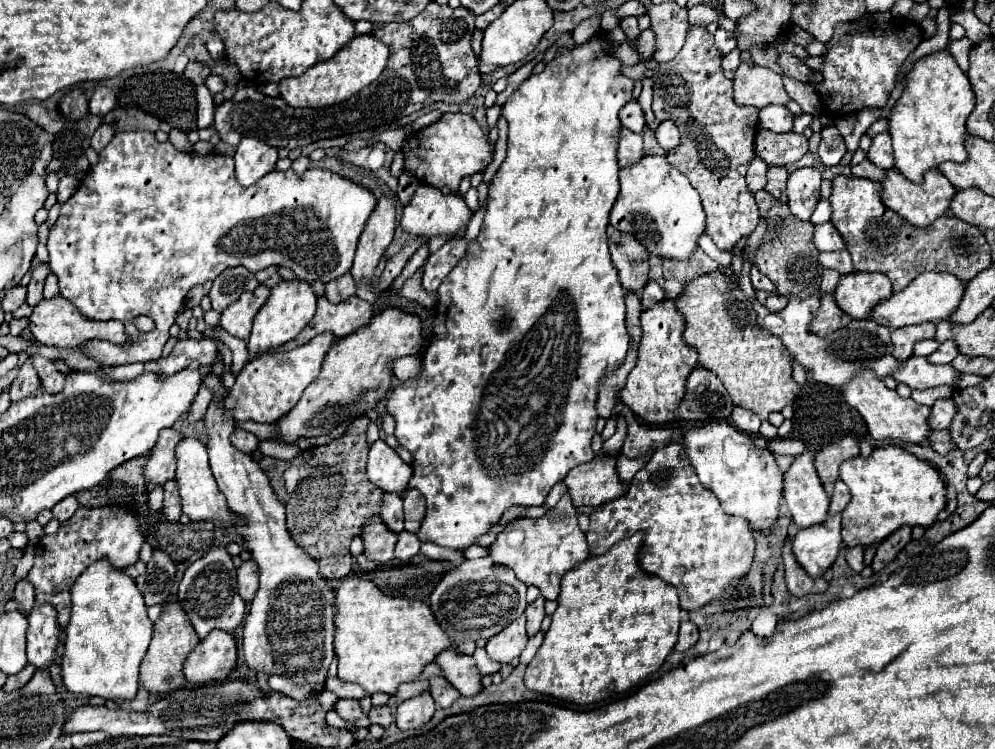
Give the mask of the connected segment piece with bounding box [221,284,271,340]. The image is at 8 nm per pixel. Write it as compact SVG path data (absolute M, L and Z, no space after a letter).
M259 284L253 292L245 292L239 296L235 304L231 304L221 314L221 326L225 332L229 332L235 338L247 340L251 334L251 324L255 314L261 310L261 306L267 302L271 294L271 288Z

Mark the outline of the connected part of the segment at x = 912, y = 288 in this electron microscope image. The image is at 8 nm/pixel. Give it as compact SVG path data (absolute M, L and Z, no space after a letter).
M923 272L919 274L905 290L893 294L889 300L877 304L871 312L871 318L877 324L887 324L891 330L909 326L909 324L921 324L921 322L939 322L949 318L957 306L961 304L965 294L965 282L957 280L957 276L947 272Z

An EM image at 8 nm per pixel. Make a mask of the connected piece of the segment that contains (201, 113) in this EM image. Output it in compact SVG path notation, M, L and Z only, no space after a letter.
M205 84L197 86L197 128L209 128L213 124L215 102Z

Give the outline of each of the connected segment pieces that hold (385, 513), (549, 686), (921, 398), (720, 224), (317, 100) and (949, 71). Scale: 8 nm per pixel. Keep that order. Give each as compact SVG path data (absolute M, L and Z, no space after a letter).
M385 494L383 496L381 520L385 520L385 524L393 532L403 530L403 498L399 494Z
M637 532L631 538L615 544L603 556L591 556L583 560L563 576L561 594L557 598L559 606L551 616L553 620L545 632L541 648L525 672L525 686L529 690L563 698L575 704L593 704L611 696L613 692L629 690L661 668L663 660L677 642L681 608L677 590L639 566L639 550L643 538L645 532Z
M933 388L933 390L911 390L911 398L919 404L931 406L939 398L951 398L953 390L951 388Z
M691 26L687 32L685 46L681 52L669 60L659 64L651 72L653 78L653 112L659 120L673 120L681 132L681 144L667 152L667 162L675 166L679 172L683 172L691 186L699 192L703 208L707 212L707 234L717 244L719 250L729 252L735 242L743 236L747 236L757 220L759 220L759 208L753 200L753 194L747 190L745 184L745 172L751 160L755 158L753 152L753 136L757 134L757 108L739 106L733 100L733 80L725 78L721 72L721 56L715 50L713 36L707 34L705 26Z
M371 34L355 36L345 48L341 48L333 58L327 62L317 62L313 68L309 68L303 76L285 78L279 82L279 92L285 102L299 108L323 108L333 106L349 100L359 90L369 86L379 78L379 74L385 70L389 58L389 46L385 46L381 40L373 38Z
M941 50L917 60L909 70L909 82L903 90L903 96L889 116L895 168L907 180L921 184L925 172L937 168L941 162L965 162L969 158L965 150L965 122L973 106L975 96L971 84L949 50Z

